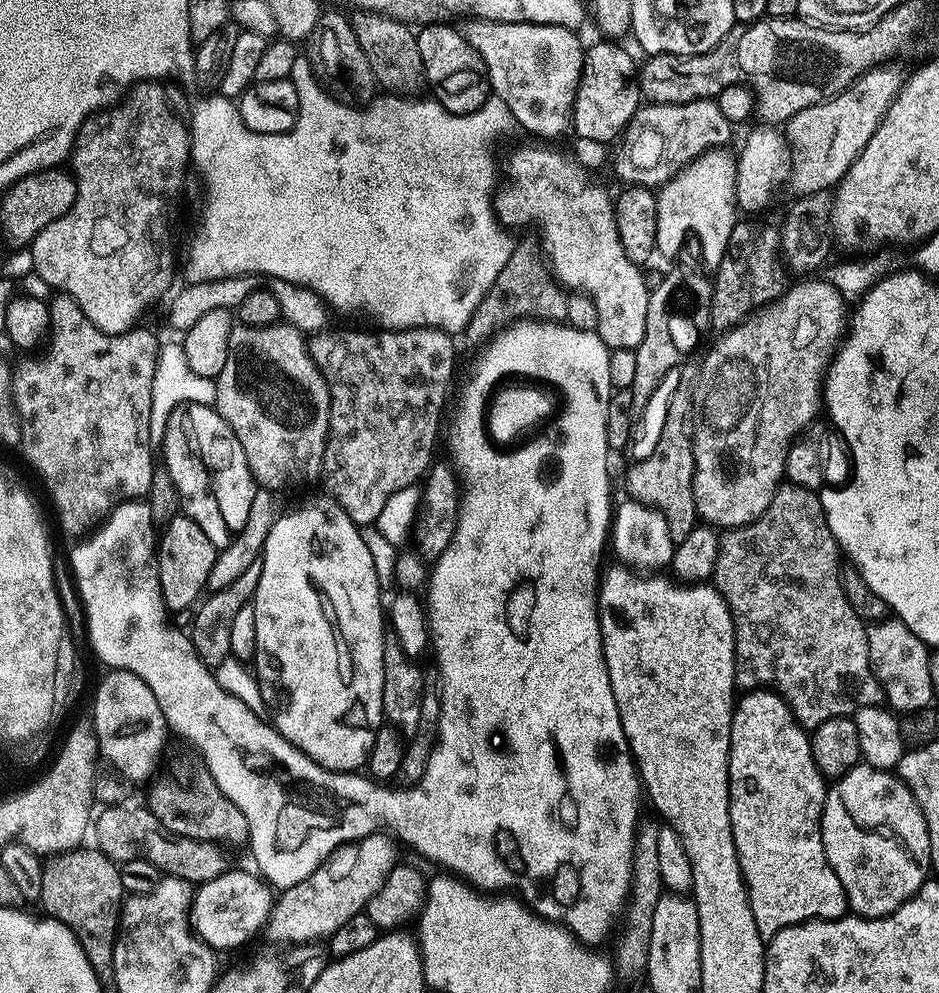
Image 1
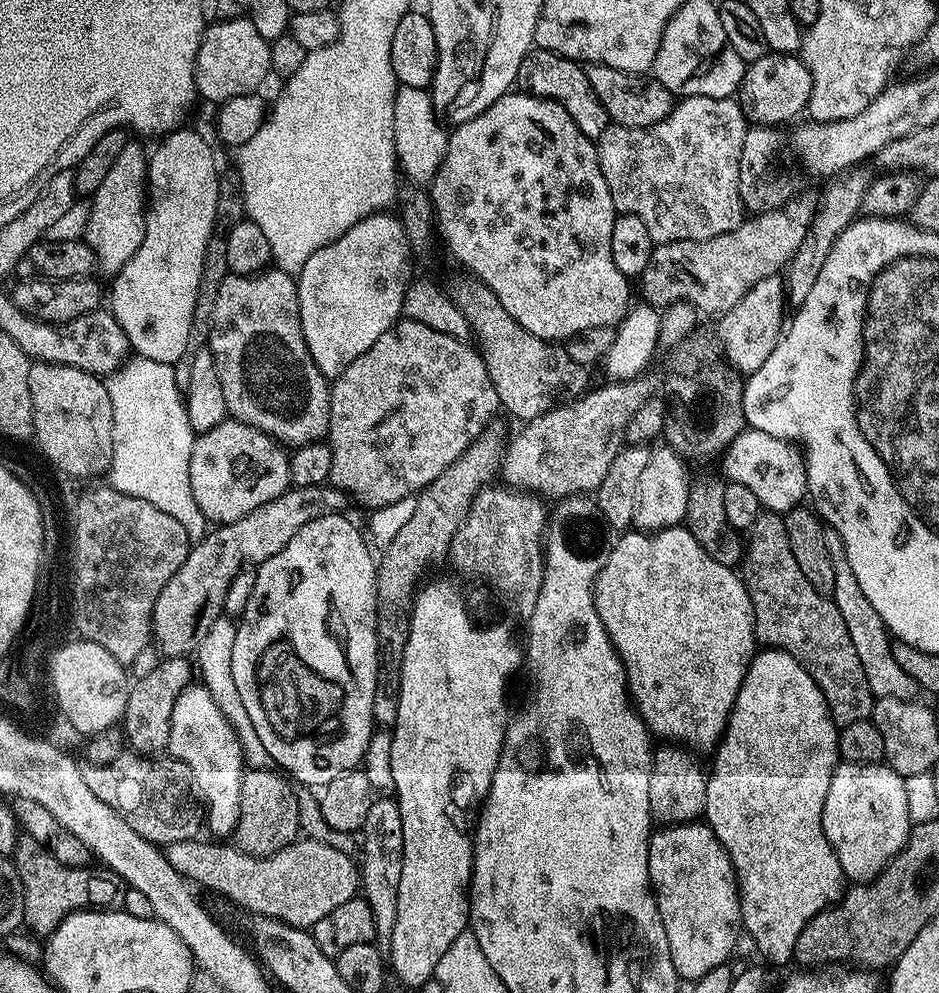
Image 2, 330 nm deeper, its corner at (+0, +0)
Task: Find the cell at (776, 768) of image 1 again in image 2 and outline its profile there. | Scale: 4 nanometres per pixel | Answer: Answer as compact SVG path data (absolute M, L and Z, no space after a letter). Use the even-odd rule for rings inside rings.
M764 648L757 651L756 655L752 657L750 666L746 670L746 678L738 690L738 698L728 716L728 727L724 729L724 734L720 737L720 742L714 749L714 755L716 757L712 760L712 772L710 768L707 773L708 785L706 786L706 806L704 807L703 819L732 859L740 893L740 919L743 931L747 935L748 932L752 935L757 950L770 963L784 964L787 960L791 961L795 957L798 934L802 934L804 927L819 912L831 908L846 891L844 871L822 830L822 810L826 806L826 794L830 790L830 778L834 774L840 755L838 725L832 721L832 712L828 708L826 698L814 682L814 678L810 678L808 671L790 654L783 652L781 648Z

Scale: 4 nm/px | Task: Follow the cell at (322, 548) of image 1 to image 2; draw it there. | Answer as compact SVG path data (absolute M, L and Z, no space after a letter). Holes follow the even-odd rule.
M333 514L307 521L290 542L278 554L265 560L256 568L254 594L246 602L246 610L236 626L234 638L234 658L230 658L230 667L234 669L234 682L238 685L238 695L242 697L242 706L254 722L254 730L262 746L266 746L269 761L277 769L283 770L297 785L323 786L338 778L346 770L357 767L364 759L364 752L374 731L372 711L374 710L374 686L380 667L380 647L376 641L376 570L377 561L368 553L369 541L365 533L360 532L347 520L347 515Z

